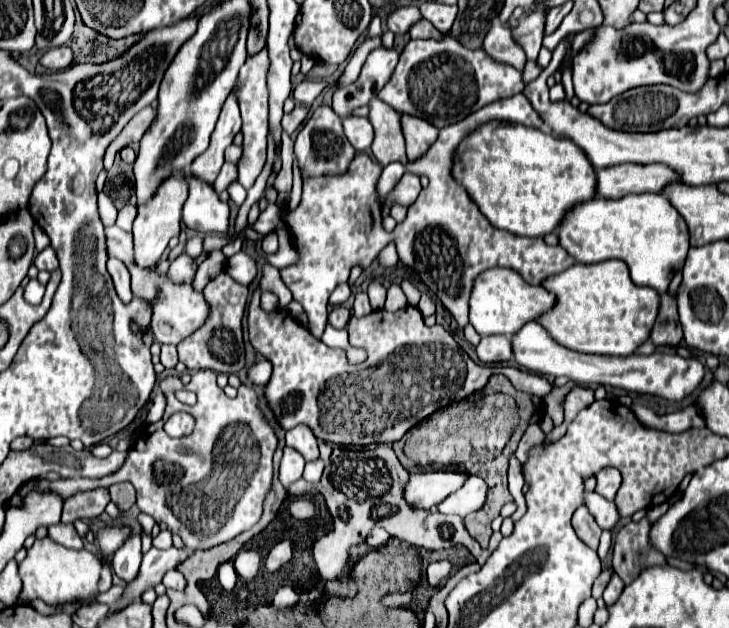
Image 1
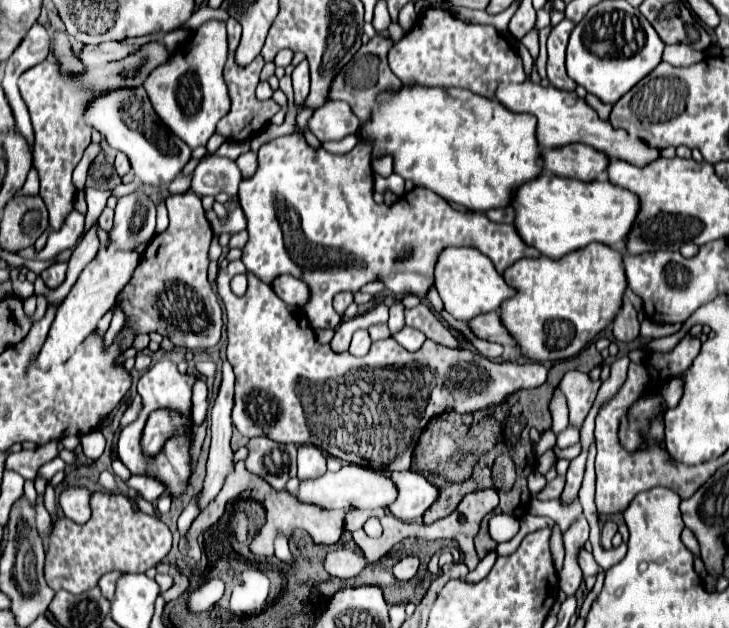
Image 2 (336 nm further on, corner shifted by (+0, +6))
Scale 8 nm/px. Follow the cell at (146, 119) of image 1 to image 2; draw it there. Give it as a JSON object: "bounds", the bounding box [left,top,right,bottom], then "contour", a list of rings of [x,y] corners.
{"bounds":[72,144,98,190],"contour":[[[90,144],[82,156],[82,160],[78,162],[78,166],[74,168],[72,172],[72,184],[82,190],[84,188],[84,182],[86,182],[86,176],[88,176],[88,168],[90,168],[90,162],[94,160],[94,154],[98,154],[98,144]]]}

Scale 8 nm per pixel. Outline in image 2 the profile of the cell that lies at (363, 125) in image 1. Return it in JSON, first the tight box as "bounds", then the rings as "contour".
{"bounds":[308,102,360,140],"contour":[[[326,102],[316,108],[308,120],[308,130],[320,140],[342,140],[348,134],[356,134],[360,120],[342,102]]]}

